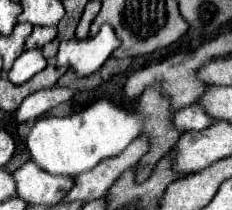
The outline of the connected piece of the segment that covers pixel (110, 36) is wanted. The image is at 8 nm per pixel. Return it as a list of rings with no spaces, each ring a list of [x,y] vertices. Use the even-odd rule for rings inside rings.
[[[104,24],[94,38],[84,40],[68,40],[60,42],[56,54],[56,66],[68,66],[76,72],[76,76],[90,76],[94,74],[110,54],[120,46],[114,30]]]

